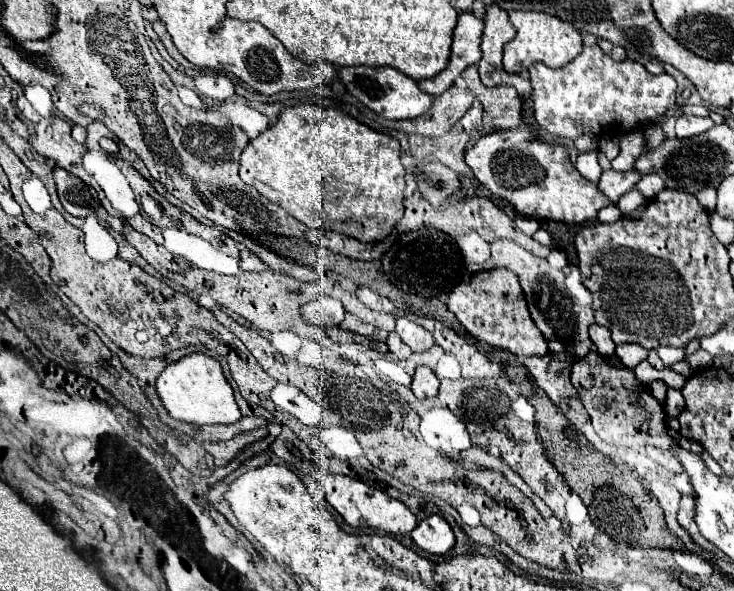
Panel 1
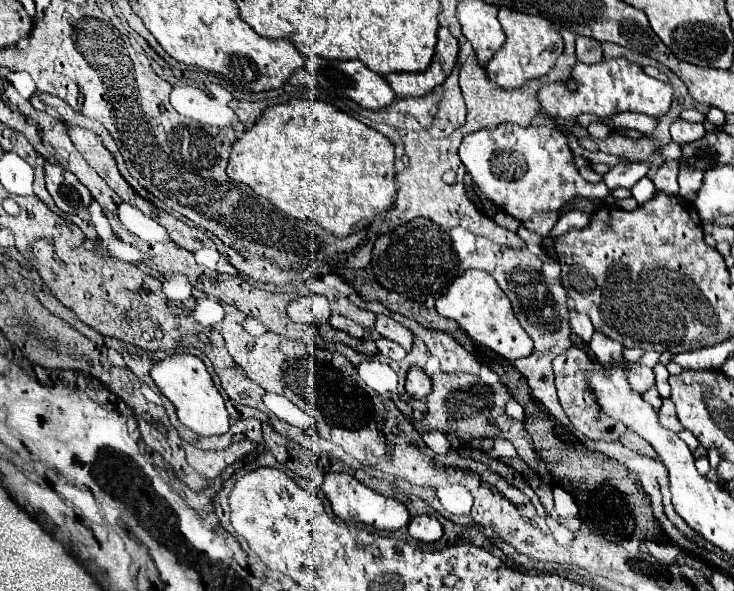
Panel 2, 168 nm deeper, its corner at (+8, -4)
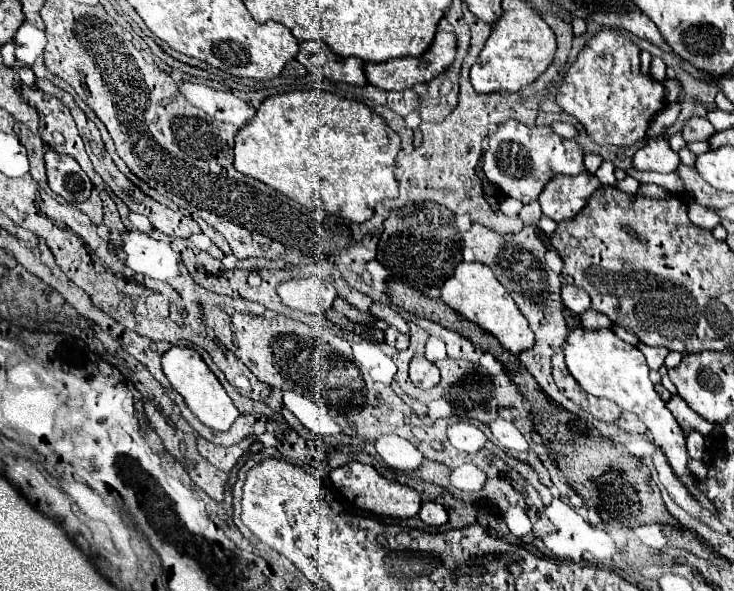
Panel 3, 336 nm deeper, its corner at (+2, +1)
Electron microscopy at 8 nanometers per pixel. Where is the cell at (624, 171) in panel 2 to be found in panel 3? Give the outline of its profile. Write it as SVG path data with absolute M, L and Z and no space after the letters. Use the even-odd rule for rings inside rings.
M665 133L649 137L647 143L633 155L633 165L639 171L659 171L659 173L673 173L679 167L681 159L671 149L669 139Z

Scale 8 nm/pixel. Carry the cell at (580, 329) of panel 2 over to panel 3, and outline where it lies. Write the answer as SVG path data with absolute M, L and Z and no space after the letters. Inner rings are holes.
M563 285L561 299L563 299L565 307L569 307L575 315L581 315L585 309L591 307L589 295L585 295L585 291L581 287L575 287L575 285Z

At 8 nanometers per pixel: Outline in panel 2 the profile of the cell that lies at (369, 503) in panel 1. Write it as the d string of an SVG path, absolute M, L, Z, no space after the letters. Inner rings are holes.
M343 472L341 474L325 474L321 492L331 502L335 516L343 522L361 522L361 524L373 526L377 530L387 530L387 532L395 532L409 524L409 512L401 502L373 492L371 488L367 488L365 484L355 480L351 474L343 474Z

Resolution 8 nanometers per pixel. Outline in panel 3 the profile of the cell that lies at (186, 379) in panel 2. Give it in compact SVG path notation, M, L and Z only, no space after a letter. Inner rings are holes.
M173 345L167 353L163 353L161 363L163 363L163 371L167 379L171 381L173 389L183 395L187 407L199 417L199 421L203 421L213 431L227 431L235 423L235 419L239 417L237 407L233 405L223 385L219 383L219 379L211 373L207 363L201 359L201 355L195 349Z

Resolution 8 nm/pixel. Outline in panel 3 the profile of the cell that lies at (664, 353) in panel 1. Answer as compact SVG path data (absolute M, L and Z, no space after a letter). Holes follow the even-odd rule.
M577 327L567 335L563 353L565 353L565 365L567 365L569 373L587 393L591 393L595 397L611 399L619 405L619 409L633 411L639 415L639 419L651 431L655 443L663 449L673 473L683 481L689 479L691 483L687 483L687 485L693 487L695 477L687 469L689 457L687 457L687 447L685 447L685 443L687 443L685 435L683 435L679 423L675 421L675 417L671 415L671 411L667 409L665 401L655 393L643 353L637 347L621 341L611 329L591 331L585 327Z

